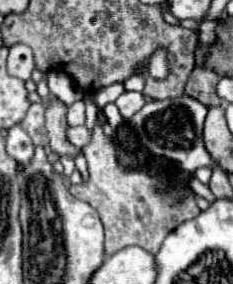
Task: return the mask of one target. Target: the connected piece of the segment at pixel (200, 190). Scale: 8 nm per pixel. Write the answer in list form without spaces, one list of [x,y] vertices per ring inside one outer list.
[[[195,176],[189,180],[189,186],[191,186],[191,190],[195,192],[195,196],[199,196],[199,198],[205,198],[207,202],[215,202],[215,196],[213,196],[213,192],[205,186],[205,184],[201,184]]]

